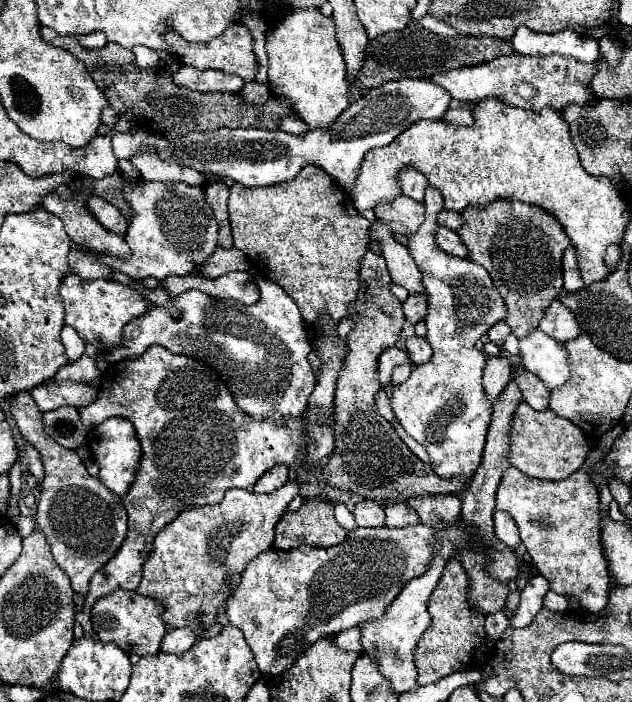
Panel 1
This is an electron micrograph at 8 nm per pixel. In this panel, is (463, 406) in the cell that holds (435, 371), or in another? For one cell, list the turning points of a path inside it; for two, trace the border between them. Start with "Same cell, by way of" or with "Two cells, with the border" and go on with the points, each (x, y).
Same cell, by way of (450, 386)

